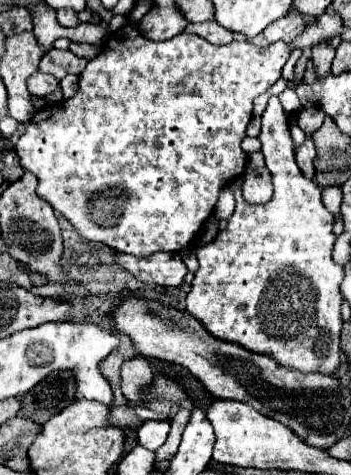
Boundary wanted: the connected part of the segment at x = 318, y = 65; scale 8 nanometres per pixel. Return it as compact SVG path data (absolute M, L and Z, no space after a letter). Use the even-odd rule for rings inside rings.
M321 42L317 44L317 48L311 48L313 50L313 66L315 66L315 76L317 80L325 80L329 70L331 70L331 62L333 62L333 56L335 56L335 48L329 44L329 42Z

